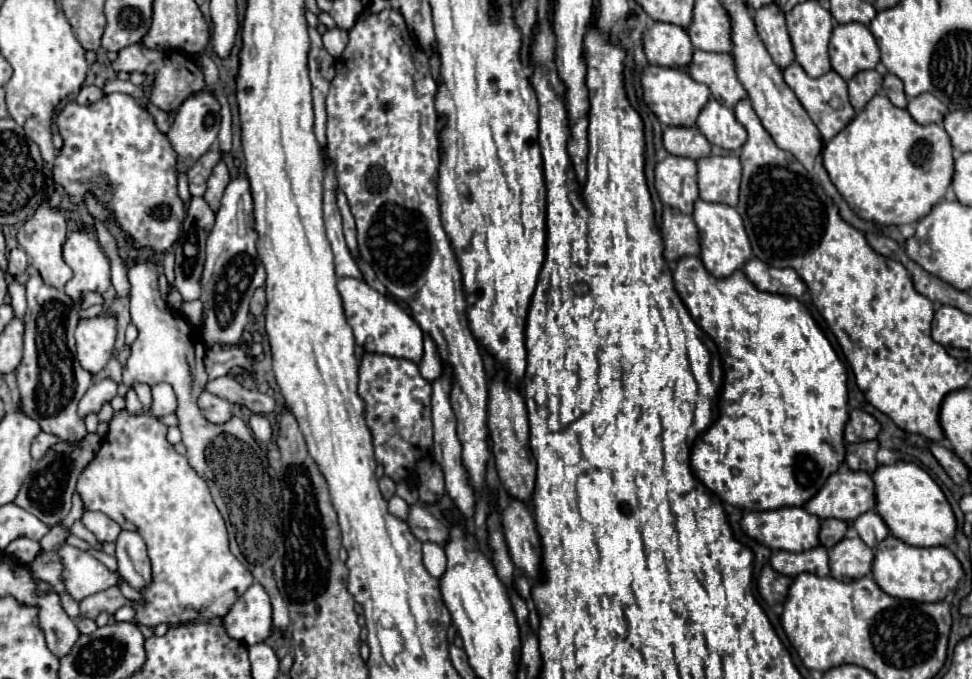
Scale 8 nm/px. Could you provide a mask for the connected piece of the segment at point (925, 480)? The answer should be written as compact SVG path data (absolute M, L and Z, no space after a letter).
M896 462L878 466L872 472L872 480L876 492L876 512L896 538L910 546L950 546L954 542L956 518L944 492L926 470L912 462Z

